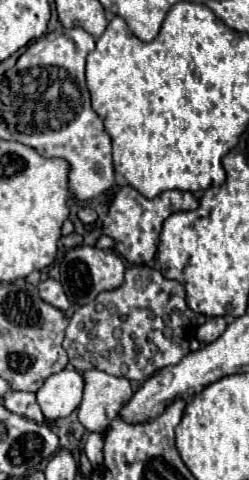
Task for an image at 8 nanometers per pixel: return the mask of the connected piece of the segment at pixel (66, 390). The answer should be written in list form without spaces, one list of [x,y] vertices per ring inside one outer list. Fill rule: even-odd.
[[[63,369],[51,375],[37,391],[37,403],[51,421],[71,415],[83,397],[85,379],[77,369]]]

